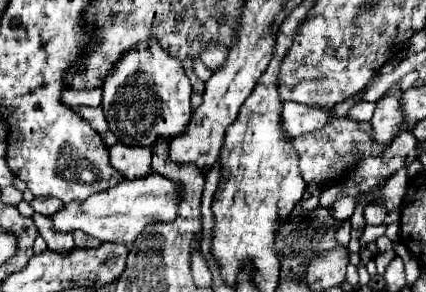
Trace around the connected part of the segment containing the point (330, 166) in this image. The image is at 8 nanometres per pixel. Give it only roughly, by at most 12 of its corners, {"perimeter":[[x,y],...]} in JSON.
{"perimeter":[[333,119],[293,149],[307,185],[325,187],[381,157],[371,123]]}

